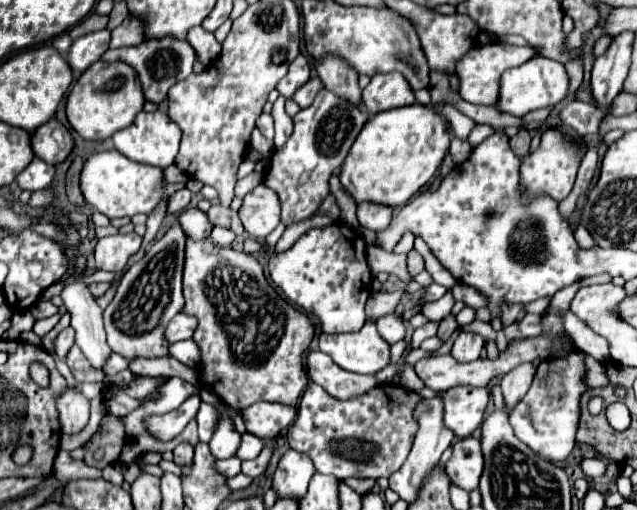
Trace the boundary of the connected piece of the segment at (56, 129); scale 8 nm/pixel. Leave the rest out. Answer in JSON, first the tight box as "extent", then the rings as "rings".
{"extent":[31,118,75,164],"rings":[[[53,118],[33,132],[31,146],[37,158],[45,160],[47,164],[59,164],[69,158],[75,148],[75,142],[71,132],[59,120]]]}

